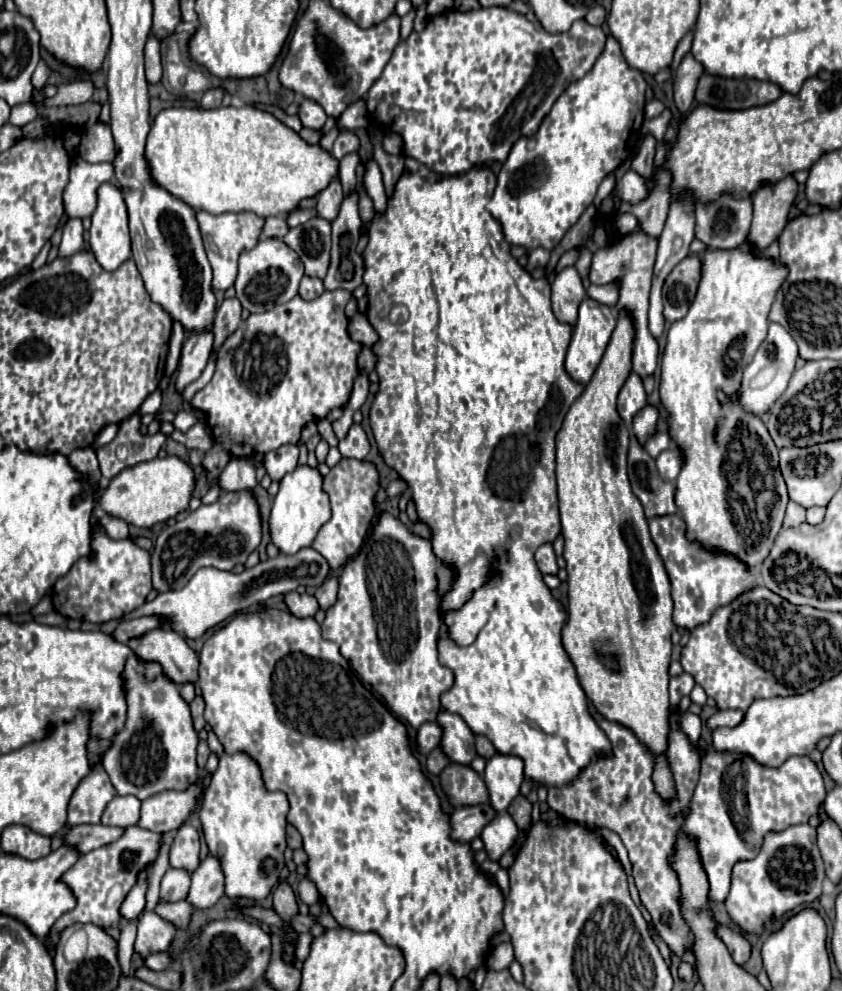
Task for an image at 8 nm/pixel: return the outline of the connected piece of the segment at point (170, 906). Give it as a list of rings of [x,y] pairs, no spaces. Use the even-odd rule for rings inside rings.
[[[158,901],[156,909],[154,909],[162,919],[166,921],[172,921],[178,929],[184,929],[190,921],[190,915],[192,915],[192,905],[188,901],[176,901],[176,903],[170,903],[170,901]]]

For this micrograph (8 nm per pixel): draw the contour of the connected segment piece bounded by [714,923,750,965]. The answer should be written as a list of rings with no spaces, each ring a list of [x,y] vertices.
[[[716,923],[714,933],[728,947],[728,951],[732,955],[732,961],[736,961],[738,965],[744,965],[748,961],[748,957],[750,957],[750,943],[748,943],[748,939],[742,933],[732,931],[728,925],[722,925],[722,923]]]

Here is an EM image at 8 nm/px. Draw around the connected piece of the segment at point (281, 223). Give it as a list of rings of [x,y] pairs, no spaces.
[[[286,213],[280,217],[280,215],[276,215],[276,217],[268,217],[266,219],[266,225],[264,225],[264,237],[276,237],[276,239],[282,239],[286,233],[288,233],[288,223],[286,223]]]

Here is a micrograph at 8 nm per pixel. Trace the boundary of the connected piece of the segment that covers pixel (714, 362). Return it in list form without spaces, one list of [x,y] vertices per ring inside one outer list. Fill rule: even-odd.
[[[744,241],[736,249],[706,249],[702,255],[702,277],[694,303],[682,321],[672,323],[662,357],[660,399],[670,413],[672,439],[686,457],[676,479],[676,505],[686,521],[688,537],[698,539],[708,549],[732,553],[748,567],[766,559],[782,527],[788,493],[778,469],[778,449],[760,417],[744,413],[736,401],[722,407],[718,403],[716,389],[722,387],[730,395],[736,393],[742,369],[768,333],[768,313],[786,275],[788,267],[784,263],[772,257],[762,257],[750,241]]]

